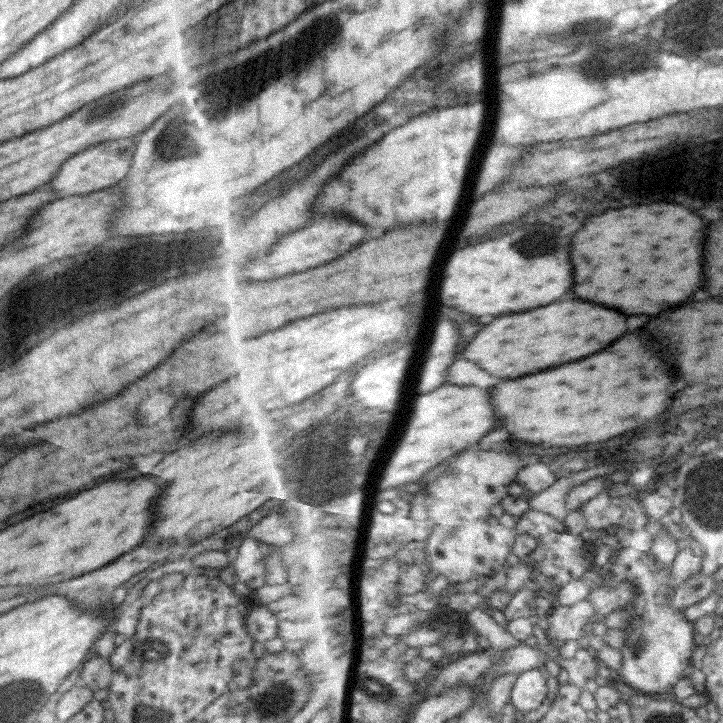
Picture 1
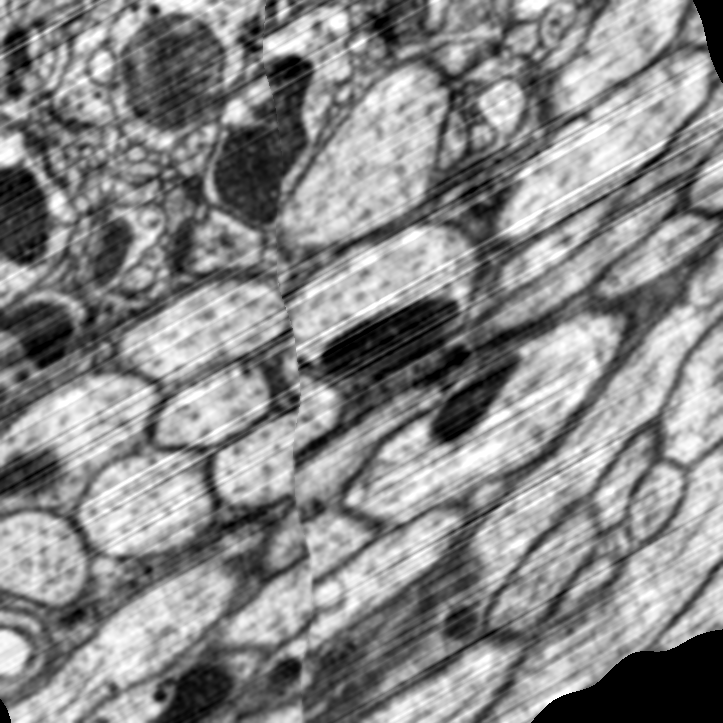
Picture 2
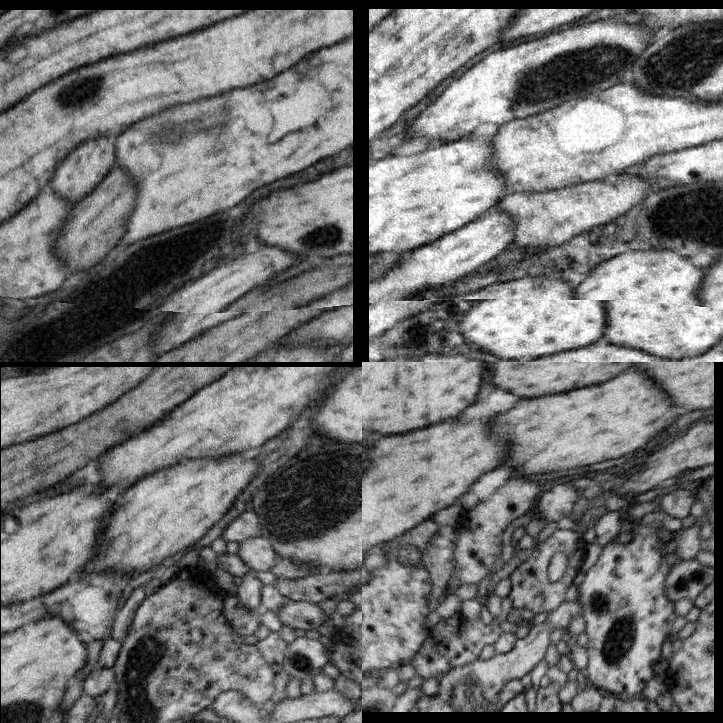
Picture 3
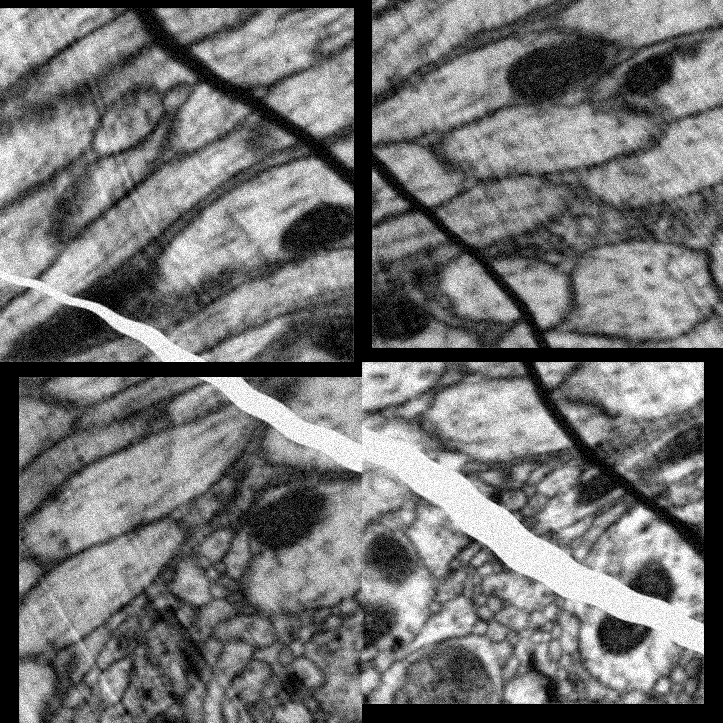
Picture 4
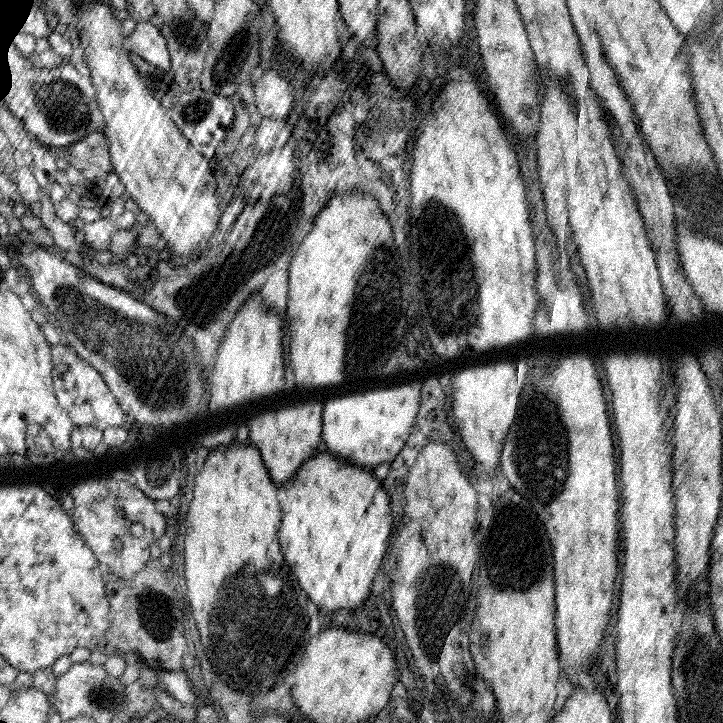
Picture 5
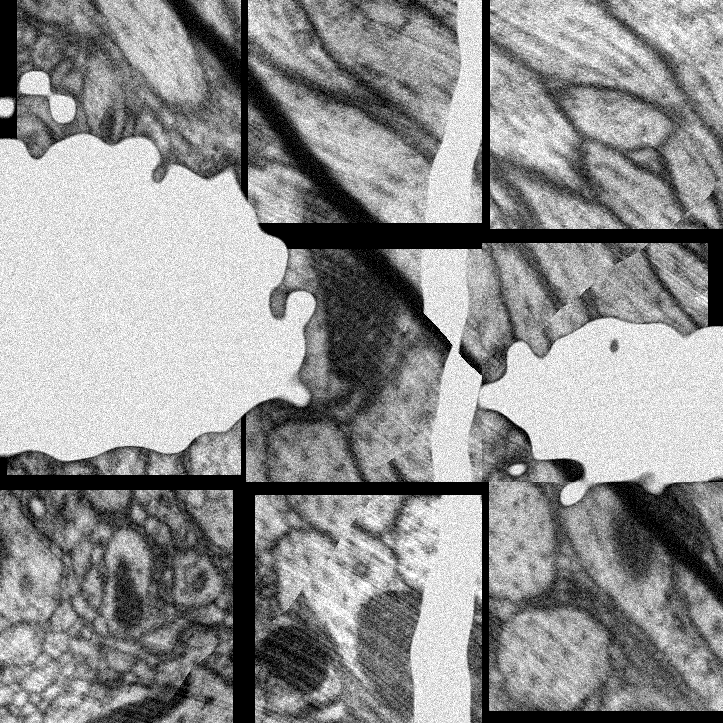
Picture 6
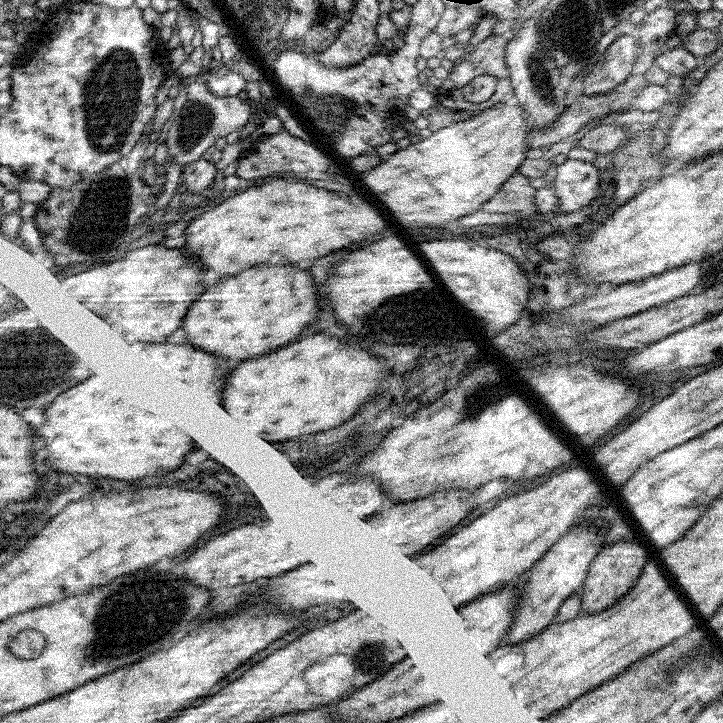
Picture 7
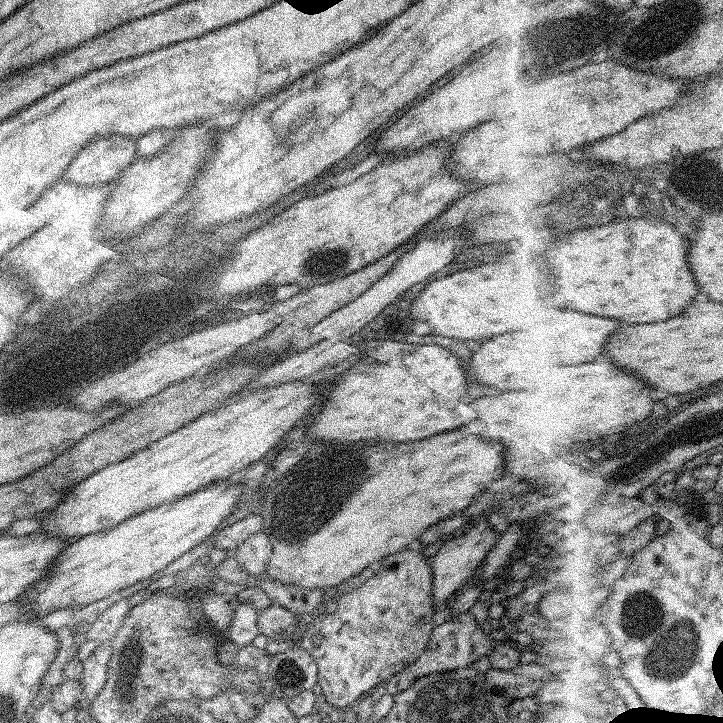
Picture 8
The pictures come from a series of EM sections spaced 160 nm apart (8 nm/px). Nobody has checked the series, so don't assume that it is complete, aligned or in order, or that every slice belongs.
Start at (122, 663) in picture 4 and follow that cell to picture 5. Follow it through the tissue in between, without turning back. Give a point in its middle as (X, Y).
(146, 42)

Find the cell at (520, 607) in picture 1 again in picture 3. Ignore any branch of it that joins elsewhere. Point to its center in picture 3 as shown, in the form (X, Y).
(459, 642)

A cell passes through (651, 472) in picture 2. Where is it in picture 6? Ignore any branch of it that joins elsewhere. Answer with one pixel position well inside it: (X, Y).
(608, 117)

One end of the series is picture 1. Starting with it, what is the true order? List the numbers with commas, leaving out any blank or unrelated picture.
1, 3, 8, 4, 2, 7, 6, 5

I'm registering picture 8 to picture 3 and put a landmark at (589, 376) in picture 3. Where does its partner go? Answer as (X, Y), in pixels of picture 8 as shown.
(582, 353)

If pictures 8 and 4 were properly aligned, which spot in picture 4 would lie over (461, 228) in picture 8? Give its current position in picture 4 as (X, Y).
(498, 212)

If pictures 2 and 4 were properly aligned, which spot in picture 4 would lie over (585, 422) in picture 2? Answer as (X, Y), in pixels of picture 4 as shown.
(181, 209)

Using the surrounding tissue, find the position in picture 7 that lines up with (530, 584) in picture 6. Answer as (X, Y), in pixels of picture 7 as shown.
(75, 441)

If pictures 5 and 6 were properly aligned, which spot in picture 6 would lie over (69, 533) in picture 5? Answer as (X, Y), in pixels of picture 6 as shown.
(149, 703)

